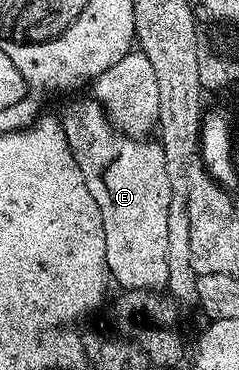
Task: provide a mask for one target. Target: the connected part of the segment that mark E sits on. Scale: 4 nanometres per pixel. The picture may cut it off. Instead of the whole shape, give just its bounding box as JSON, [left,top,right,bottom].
[66,102,172,291]

